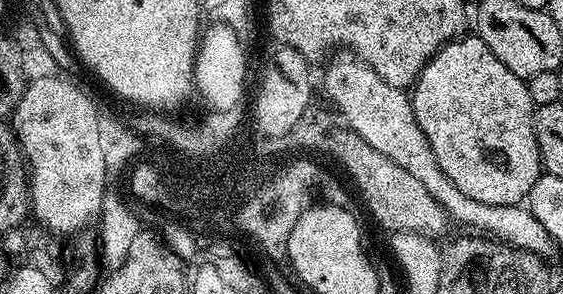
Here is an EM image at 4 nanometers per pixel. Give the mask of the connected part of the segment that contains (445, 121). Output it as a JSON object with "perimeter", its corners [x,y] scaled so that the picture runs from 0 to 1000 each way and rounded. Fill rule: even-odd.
{"perimeter":[[[821,122],[785,156],[750,231],[748,255],[730,296],[730,330],[737,408],[744,408],[751,463],[758,463],[766,517],[773,517],[773,544],[780,544],[780,571],[794,585],[801,626],[808,626],[815,653],[829,653],[837,680],[874,701],[917,701],[938,677],[950,612],[957,612],[964,588],[961,520],[947,446],[950,364],[934,269],[915,259],[915,245],[886,207],[854,129]]]}

